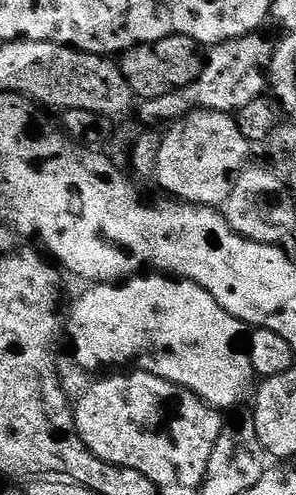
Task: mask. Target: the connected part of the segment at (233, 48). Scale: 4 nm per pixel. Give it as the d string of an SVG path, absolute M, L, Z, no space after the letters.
M252 33L242 35L236 39L227 39L224 43L216 43L206 52L205 62L200 66L199 76L193 82L184 87L173 89L169 93L161 93L161 97L142 100L138 104L139 115L144 119L147 125L159 125L155 123L166 124L168 121L180 119L192 109L217 109L218 111L237 112L241 105L249 105L249 101L260 98L267 87L267 66L271 56L272 40L266 39L262 33Z

